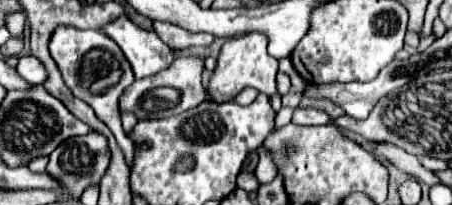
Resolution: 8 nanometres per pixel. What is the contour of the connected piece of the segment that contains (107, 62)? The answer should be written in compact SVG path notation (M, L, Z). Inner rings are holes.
M59 26L55 29L53 39L49 41L49 51L51 51L51 57L55 59L61 75L63 75L65 85L71 89L71 93L77 99L81 99L93 107L97 117L115 135L119 149L123 151L129 167L133 167L135 147L133 147L131 139L123 133L121 118L120 115L117 115L117 101L119 101L123 89L135 81L131 65L125 59L123 51L113 43L113 39L103 35L101 31L91 31L91 29L81 31L81 29L70 26ZM73 49L77 49L77 51L73 51Z

